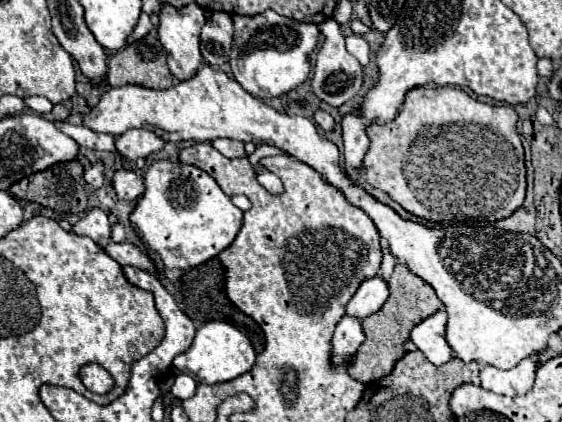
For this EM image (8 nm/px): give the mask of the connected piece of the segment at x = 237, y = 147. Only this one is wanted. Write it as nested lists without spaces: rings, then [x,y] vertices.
[[[217,138],[211,142],[221,154],[225,154],[227,158],[239,158],[239,156],[245,156],[245,150],[243,150],[243,142],[239,140],[223,140],[223,138]]]

